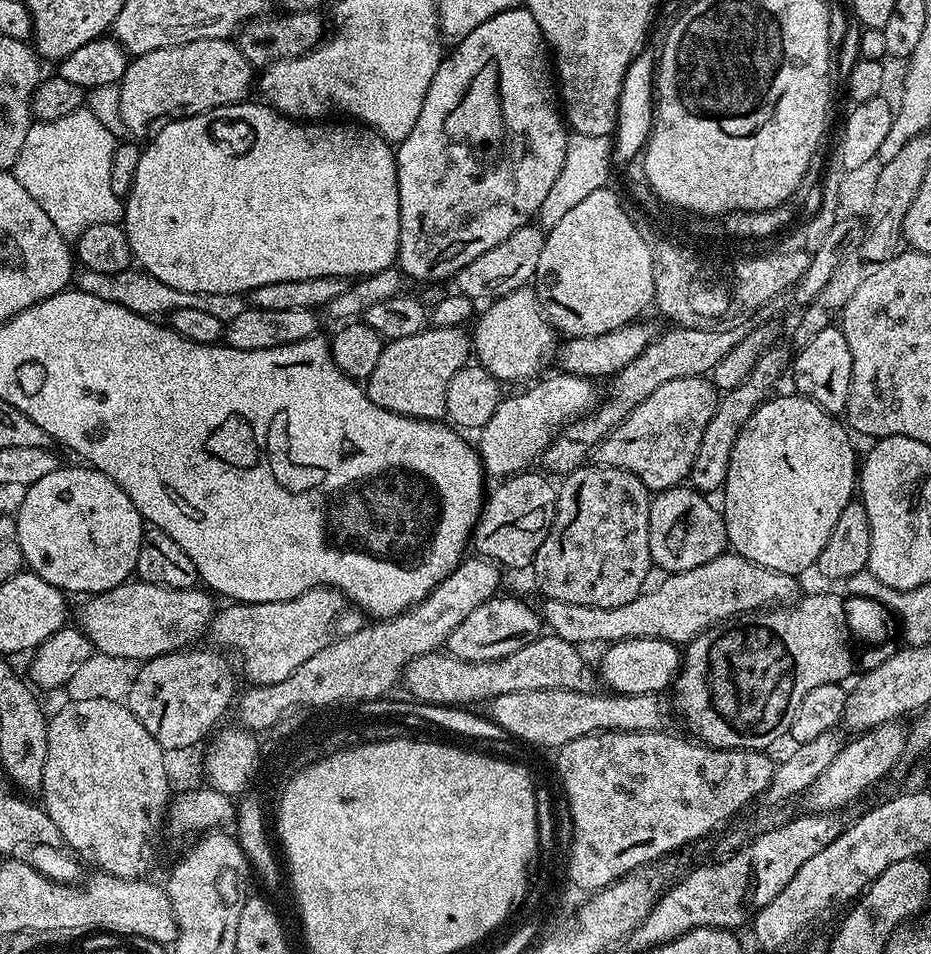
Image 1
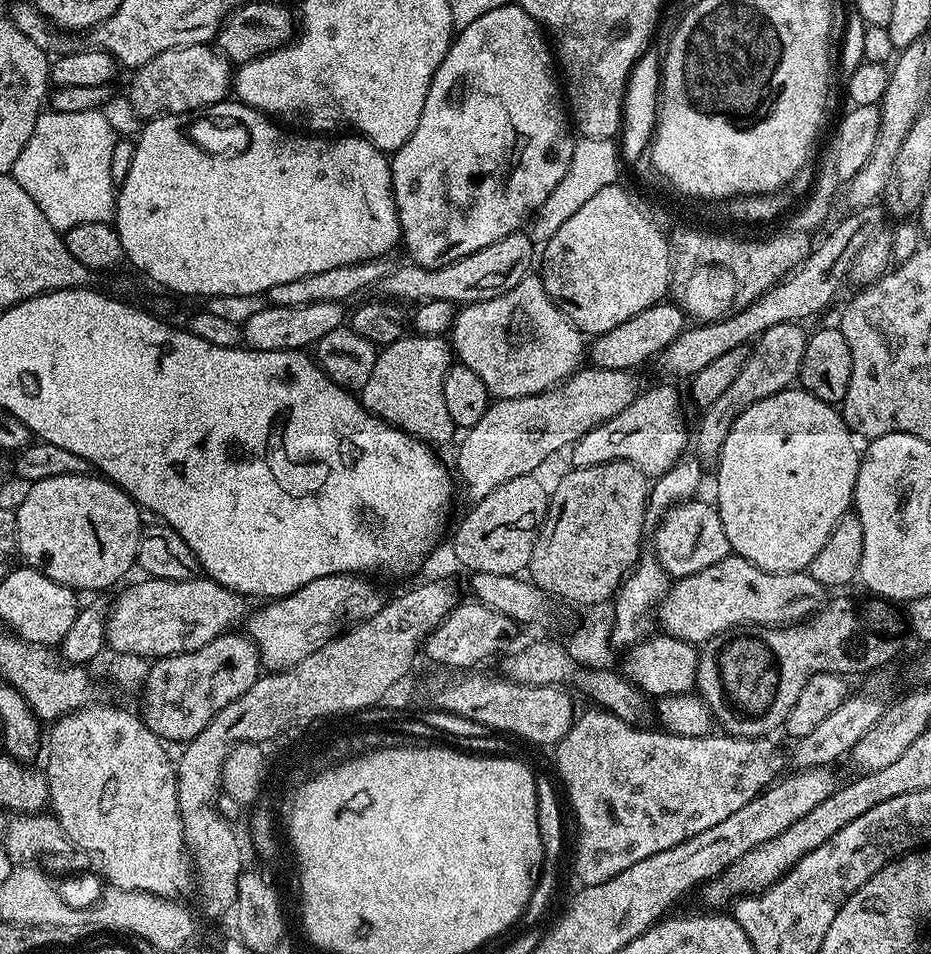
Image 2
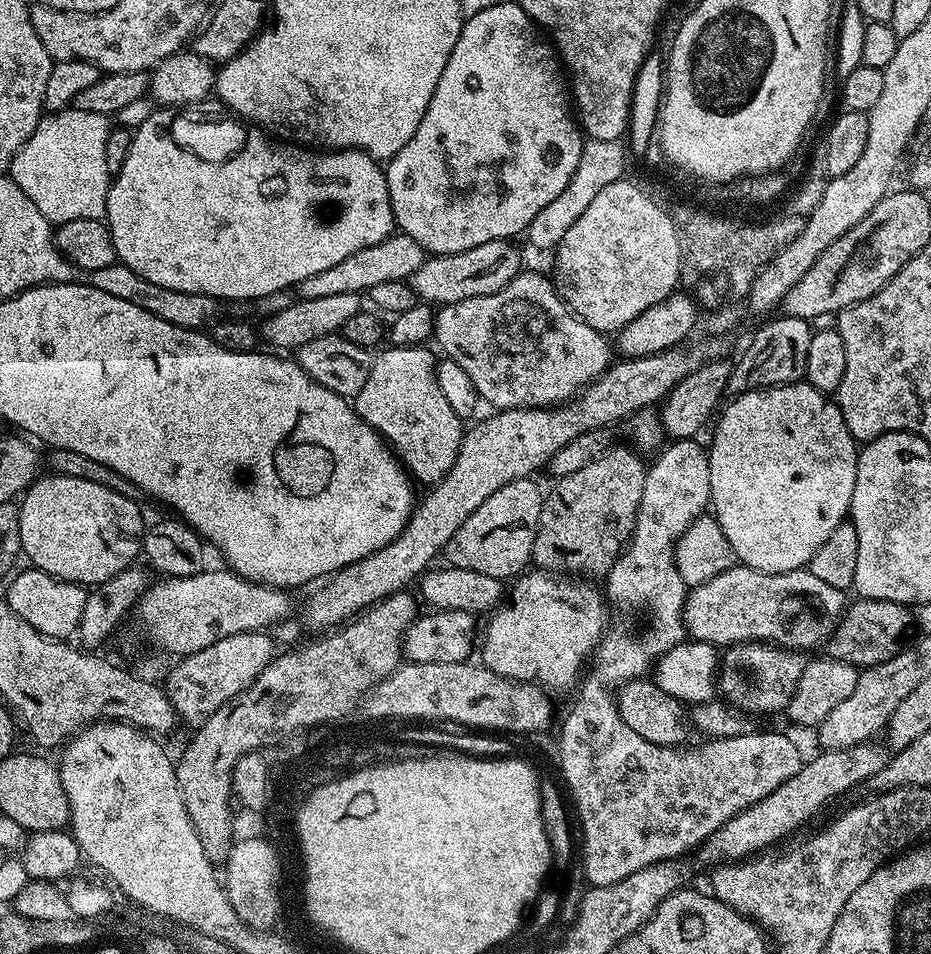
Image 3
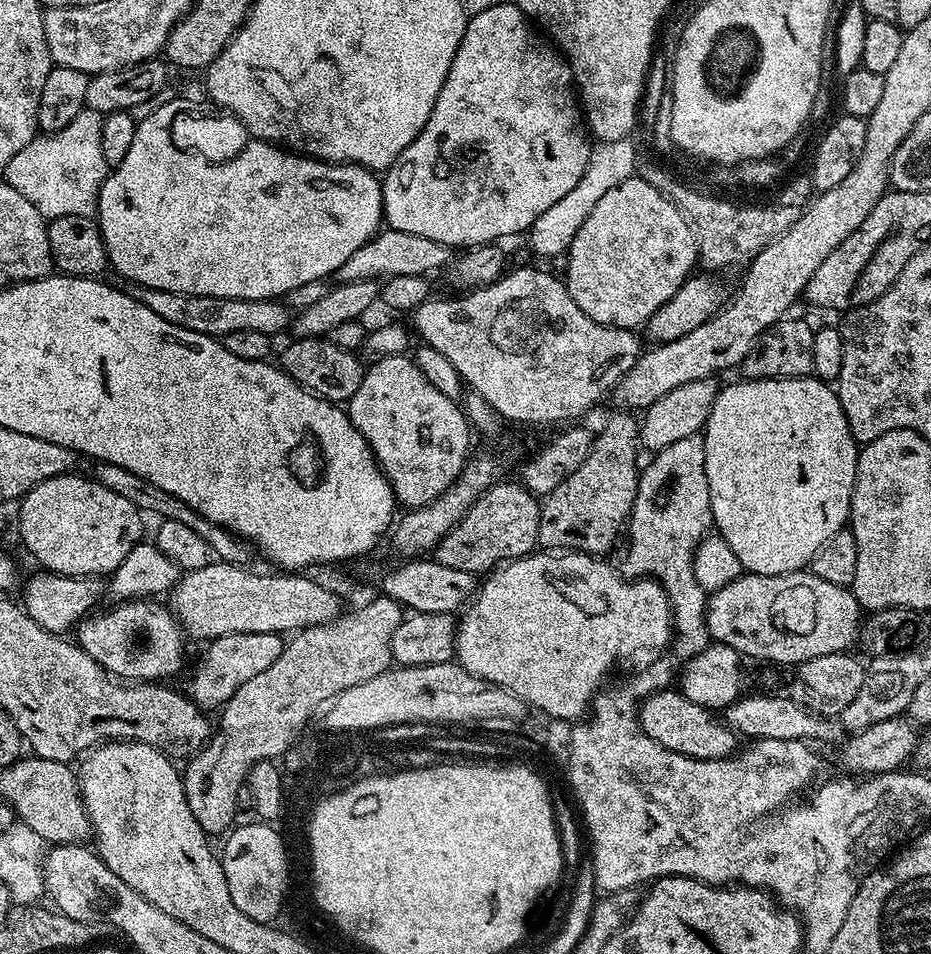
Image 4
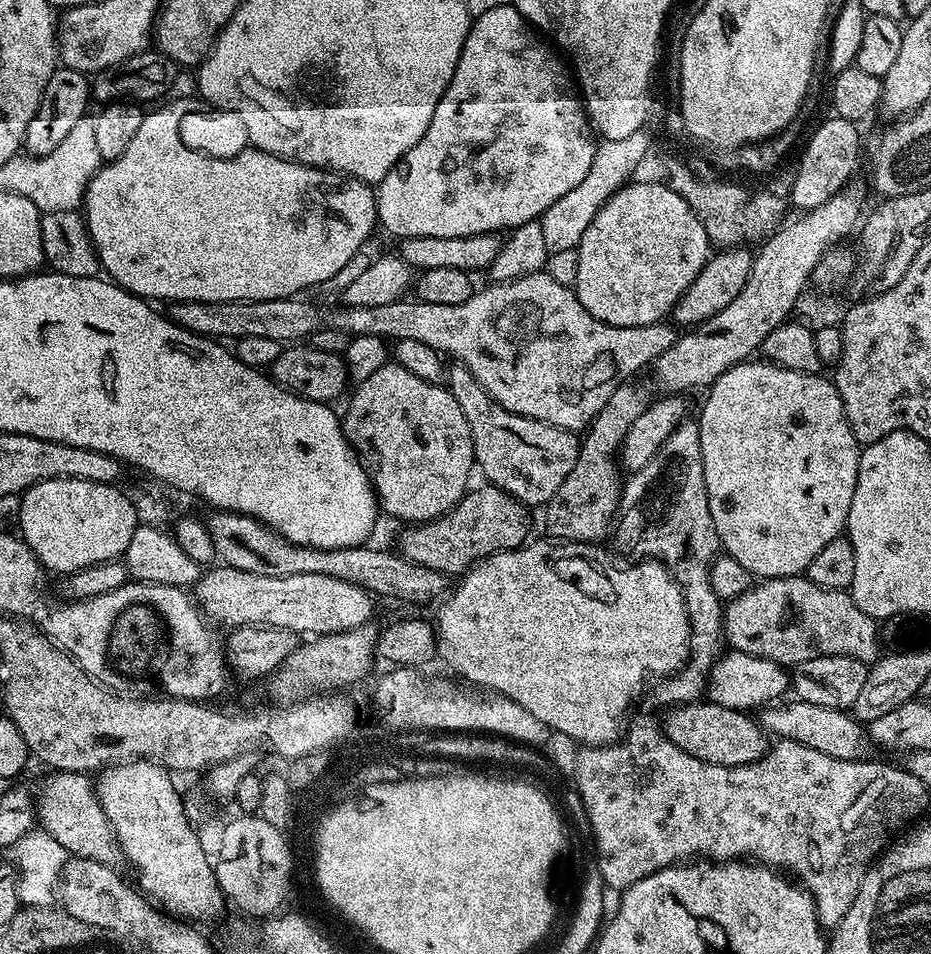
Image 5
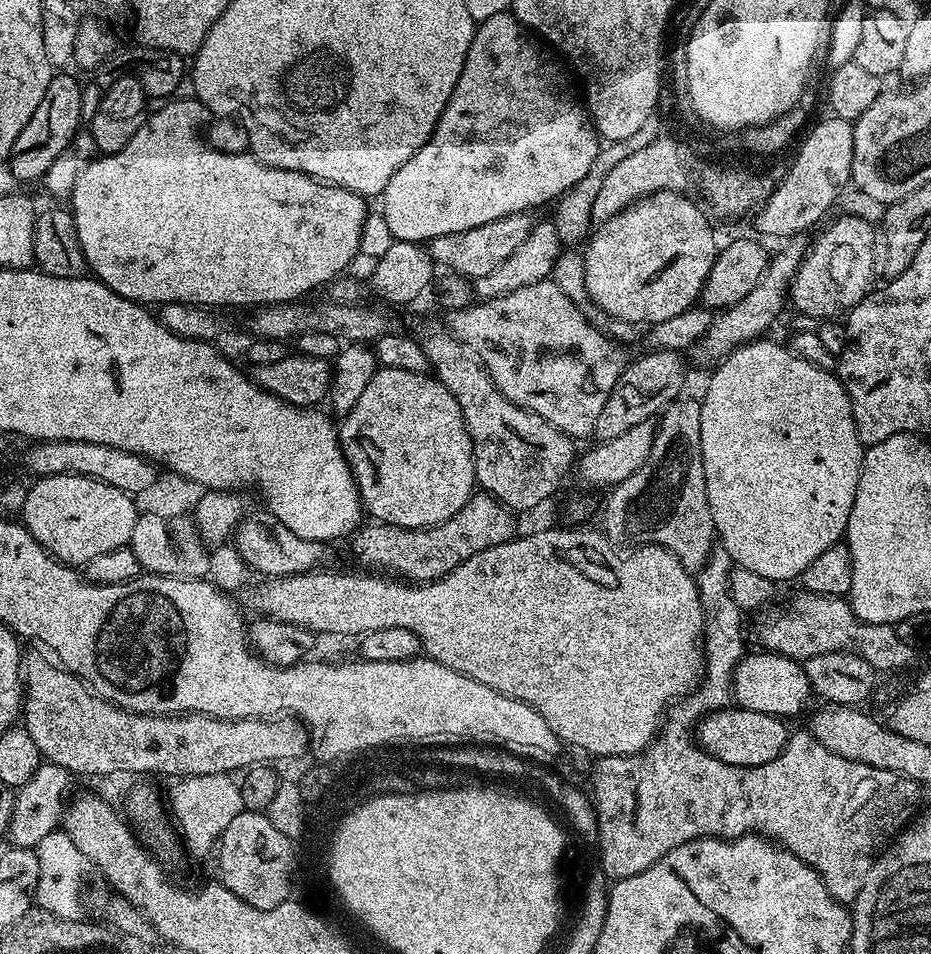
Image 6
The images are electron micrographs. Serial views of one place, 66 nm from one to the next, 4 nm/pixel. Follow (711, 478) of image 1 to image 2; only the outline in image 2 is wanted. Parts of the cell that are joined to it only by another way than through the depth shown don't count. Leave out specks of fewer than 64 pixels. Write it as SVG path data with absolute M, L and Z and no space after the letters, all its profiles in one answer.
M799 323L779 324L770 326L770 330L756 337L742 370L738 370L738 378L734 378L732 385L715 402L710 402L708 408L699 413L700 425L694 428L694 448L696 444L695 455L701 461L715 462L720 459L722 442L726 442L726 434L734 418L738 418L742 410L762 398L770 398L784 388L793 387L797 383L802 366L802 354L806 350L808 341L806 332L800 328L803 327Z

